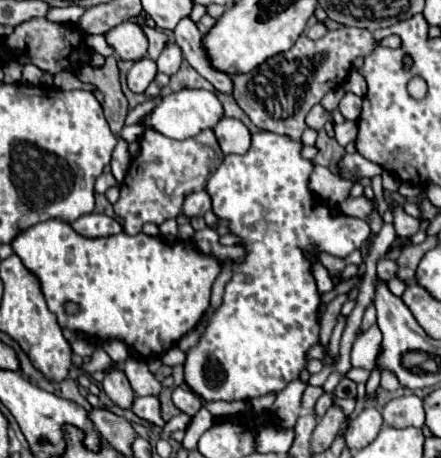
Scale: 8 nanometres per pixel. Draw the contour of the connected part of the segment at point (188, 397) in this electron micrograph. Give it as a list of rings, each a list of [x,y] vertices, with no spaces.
[[[177,387],[173,391],[173,403],[175,403],[175,407],[179,411],[183,411],[189,417],[195,417],[197,411],[203,407],[201,401],[199,401],[199,397],[193,391],[187,391],[187,389],[181,389],[181,387]]]

